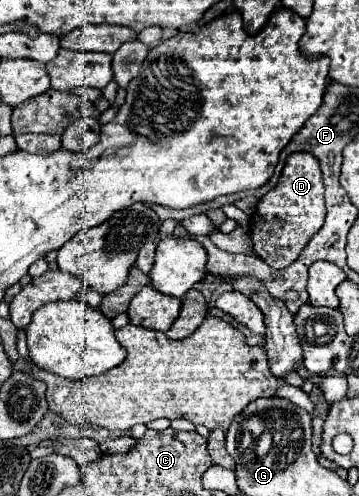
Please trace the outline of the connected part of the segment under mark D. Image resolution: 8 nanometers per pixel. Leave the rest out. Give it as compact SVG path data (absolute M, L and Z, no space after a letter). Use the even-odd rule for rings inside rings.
M292 153L286 159L278 185L258 201L256 213L258 215L254 215L250 223L250 237L256 255L276 269L292 265L326 217L322 171L316 157L312 153Z

